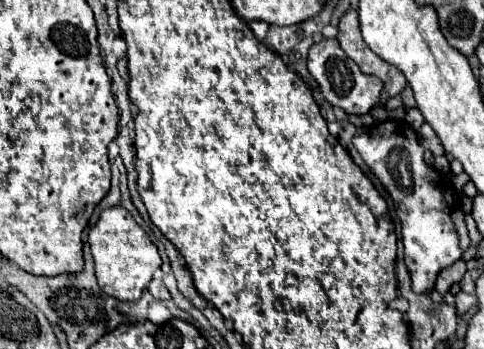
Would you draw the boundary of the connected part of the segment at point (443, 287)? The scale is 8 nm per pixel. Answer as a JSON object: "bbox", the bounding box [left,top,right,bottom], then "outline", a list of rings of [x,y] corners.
{"bbox":[437,261,465,295],"outline":[[[457,261],[457,263],[453,263],[451,267],[447,267],[445,271],[441,271],[441,275],[437,277],[437,291],[441,293],[441,295],[445,295],[449,289],[451,289],[451,285],[455,285],[455,283],[459,283],[461,279],[463,279],[463,273],[465,273],[465,261]]]}

